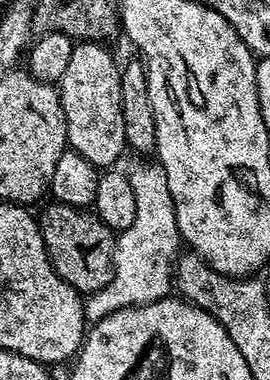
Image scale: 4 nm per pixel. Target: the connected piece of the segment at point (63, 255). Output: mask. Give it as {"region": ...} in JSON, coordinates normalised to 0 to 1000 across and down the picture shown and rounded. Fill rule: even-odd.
{"region":[[[178,534],[159,561],[141,561],[144,613],[204,718],[296,774],[367,768],[426,718],[426,634],[407,600],[367,582],[348,555],[274,547],[252,537]]]}

